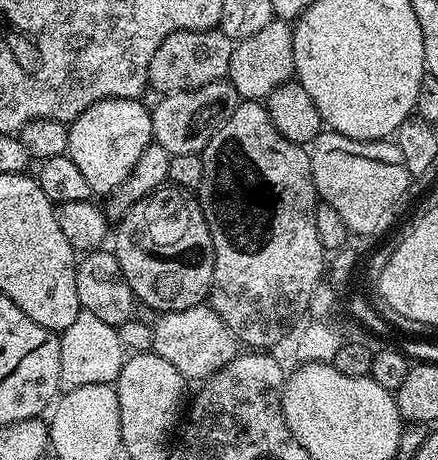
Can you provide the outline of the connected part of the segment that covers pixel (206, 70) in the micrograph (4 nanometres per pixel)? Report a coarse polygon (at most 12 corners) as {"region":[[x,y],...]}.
{"region":[[174,32],[150,60],[163,96],[227,79],[233,39]]}

